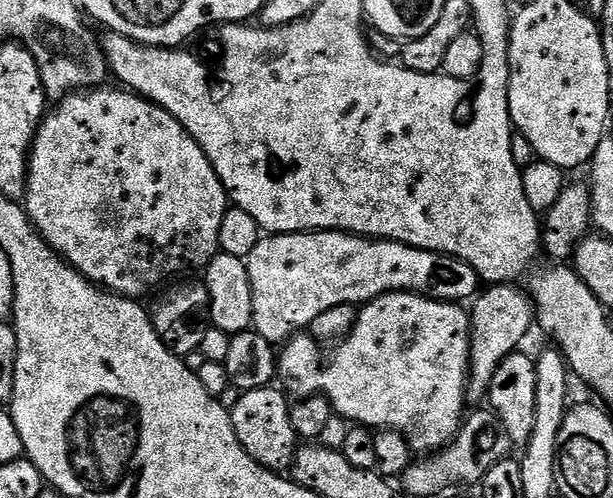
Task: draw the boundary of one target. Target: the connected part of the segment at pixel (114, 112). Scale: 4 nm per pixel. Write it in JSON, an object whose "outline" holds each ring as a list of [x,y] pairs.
{"outline":[[[93,87],[87,91],[73,91],[57,104],[60,106],[53,113],[51,110],[41,121],[28,159],[26,208],[28,217],[37,231],[43,235],[45,243],[55,253],[59,253],[69,265],[73,265],[85,279],[107,289],[109,293],[140,299],[147,289],[162,284],[167,277],[172,277],[175,273],[184,273],[187,269],[203,270],[211,263],[220,248],[218,231],[222,231],[222,219],[230,207],[230,202],[228,192],[222,187],[210,159],[206,159],[202,147],[184,130],[182,123],[178,123],[178,119],[170,115],[170,111],[123,87],[108,88]]]}

